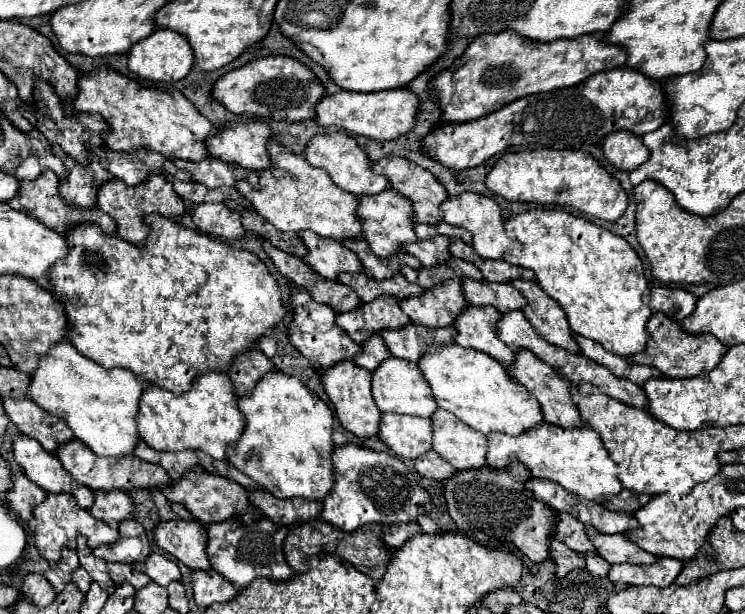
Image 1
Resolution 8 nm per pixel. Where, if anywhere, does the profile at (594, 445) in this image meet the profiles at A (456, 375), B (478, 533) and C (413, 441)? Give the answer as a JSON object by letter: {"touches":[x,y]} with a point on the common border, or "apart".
{"A":{"touches":[514,435]},"B":{"touches":[511,464]},"C":"apart"}

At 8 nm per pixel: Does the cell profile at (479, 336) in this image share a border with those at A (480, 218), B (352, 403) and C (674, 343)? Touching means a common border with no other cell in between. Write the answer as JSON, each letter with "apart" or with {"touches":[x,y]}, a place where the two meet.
{"A":"apart","B":"apart","C":"apart"}

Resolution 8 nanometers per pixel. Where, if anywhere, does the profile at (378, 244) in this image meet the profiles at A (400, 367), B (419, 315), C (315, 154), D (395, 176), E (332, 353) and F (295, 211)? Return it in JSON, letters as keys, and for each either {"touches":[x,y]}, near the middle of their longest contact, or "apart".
{"A":"apart","B":"apart","C":{"touches":[374,193]},"D":{"touches":[404,198]},"E":"apart","F":{"touches":[358,217]}}

